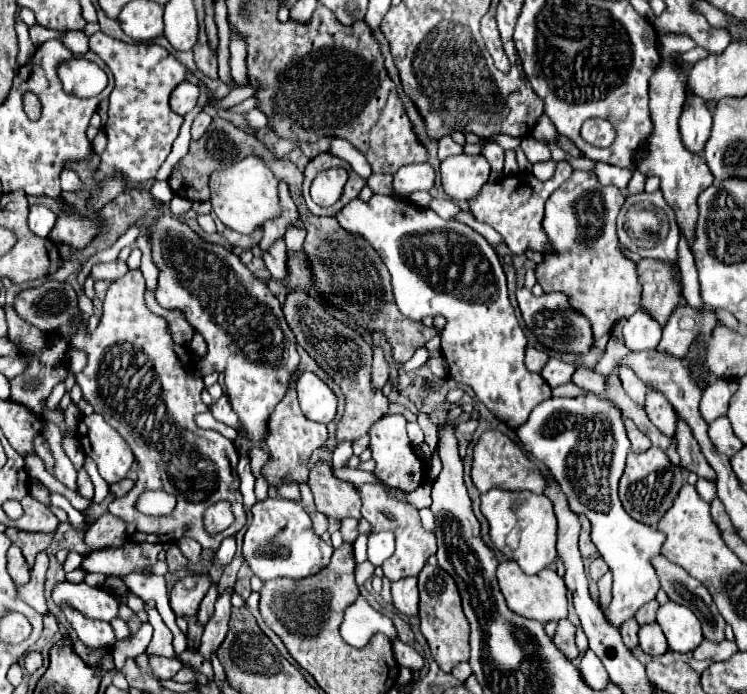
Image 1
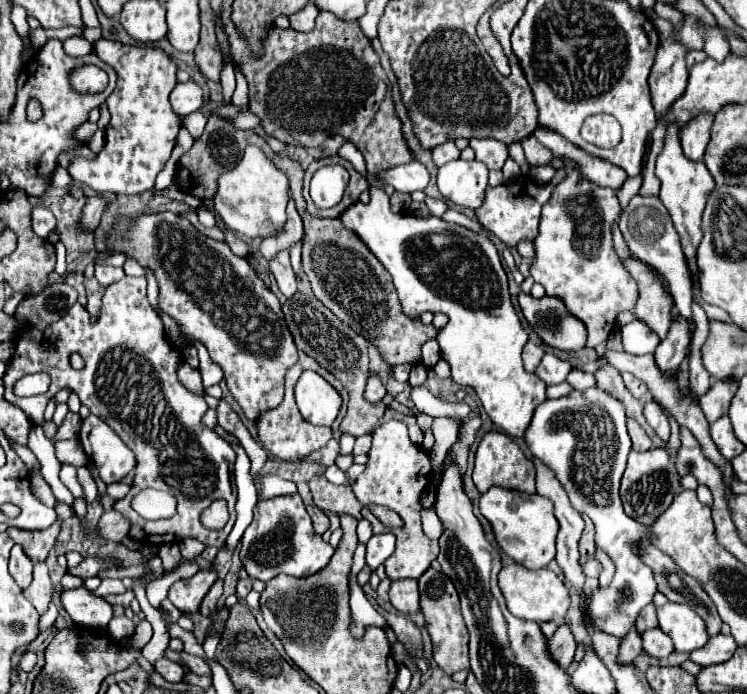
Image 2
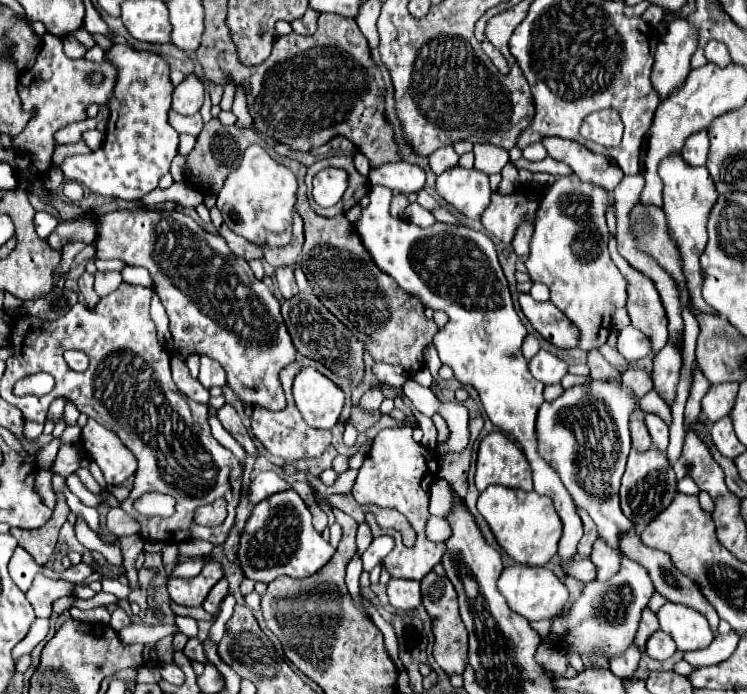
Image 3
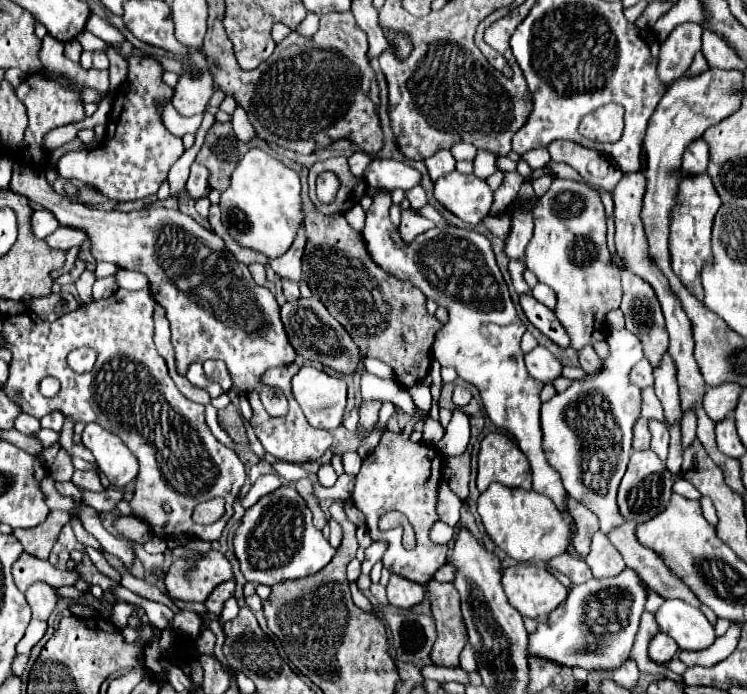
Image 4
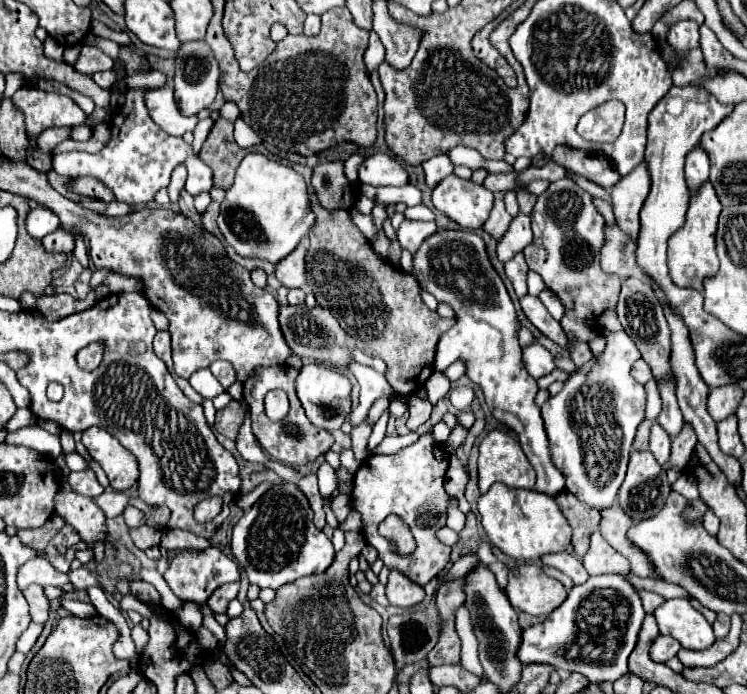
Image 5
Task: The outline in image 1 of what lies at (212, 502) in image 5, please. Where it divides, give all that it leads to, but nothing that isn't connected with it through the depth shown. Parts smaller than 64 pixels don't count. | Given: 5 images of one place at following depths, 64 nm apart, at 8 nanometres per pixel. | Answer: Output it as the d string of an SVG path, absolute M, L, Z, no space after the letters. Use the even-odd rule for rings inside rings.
M216 502L212 504L204 514L204 530L214 536L224 532L234 522L234 512L228 502Z

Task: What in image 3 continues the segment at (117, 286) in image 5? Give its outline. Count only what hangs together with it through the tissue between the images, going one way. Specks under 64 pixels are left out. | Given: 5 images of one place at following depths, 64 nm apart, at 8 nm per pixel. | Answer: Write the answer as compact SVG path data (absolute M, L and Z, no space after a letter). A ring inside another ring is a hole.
M124 266L122 278L124 278L124 282L130 282L130 284L142 284L148 288L152 286L150 272L146 268L140 268L140 266Z

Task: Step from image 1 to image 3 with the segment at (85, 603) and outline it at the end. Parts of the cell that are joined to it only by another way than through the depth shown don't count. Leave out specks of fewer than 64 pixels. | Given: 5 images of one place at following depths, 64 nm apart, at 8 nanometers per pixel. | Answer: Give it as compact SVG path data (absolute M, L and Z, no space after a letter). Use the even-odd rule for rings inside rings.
M72 606L70 614L74 620L80 620L80 622L100 622L100 624L110 622L110 612L106 606L96 606L92 610L80 610L80 608Z

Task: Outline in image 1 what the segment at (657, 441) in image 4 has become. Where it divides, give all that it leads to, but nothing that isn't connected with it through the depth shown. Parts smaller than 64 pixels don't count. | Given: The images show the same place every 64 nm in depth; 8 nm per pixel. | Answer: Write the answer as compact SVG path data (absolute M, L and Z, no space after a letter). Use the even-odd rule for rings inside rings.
M656 388L646 390L646 414L660 432L664 432L666 436L674 436L678 416L672 404L668 404L668 400L664 400L664 396L656 392Z

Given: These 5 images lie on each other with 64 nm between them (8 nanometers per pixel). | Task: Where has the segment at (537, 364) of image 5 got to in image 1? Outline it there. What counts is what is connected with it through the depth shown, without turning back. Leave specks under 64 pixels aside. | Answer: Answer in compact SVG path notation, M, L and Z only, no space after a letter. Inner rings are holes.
M550 358L548 364L542 370L542 378L550 384L550 388L558 388L562 384L572 382L574 372L576 372L574 364L566 364L566 362L558 360L558 358Z

